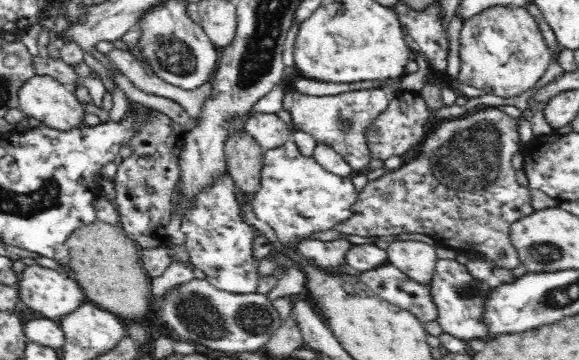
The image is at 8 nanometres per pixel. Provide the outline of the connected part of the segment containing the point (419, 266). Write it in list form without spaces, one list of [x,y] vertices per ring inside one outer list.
[[[397,241],[389,243],[388,261],[413,281],[431,285],[435,273],[437,253],[435,246],[422,241]]]

